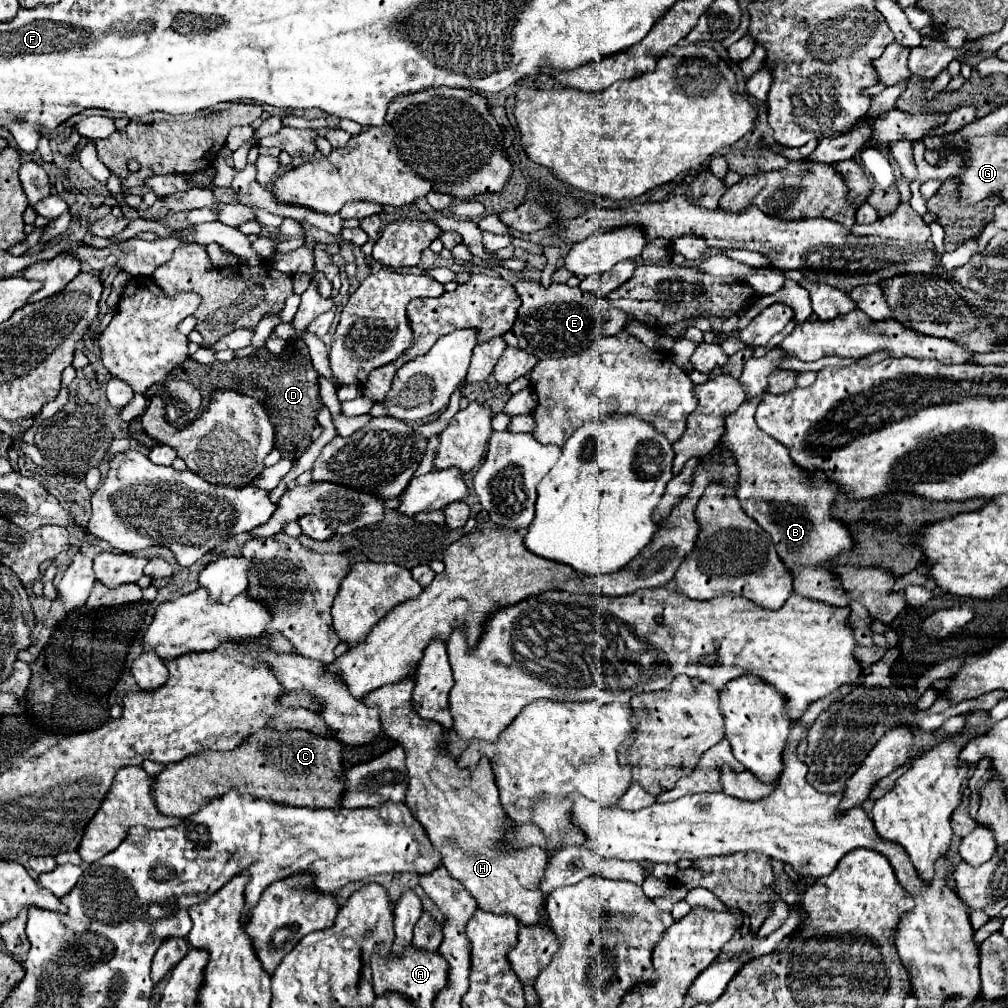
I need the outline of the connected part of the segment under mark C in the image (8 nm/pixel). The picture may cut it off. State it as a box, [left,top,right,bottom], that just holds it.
[153,728,345,818]

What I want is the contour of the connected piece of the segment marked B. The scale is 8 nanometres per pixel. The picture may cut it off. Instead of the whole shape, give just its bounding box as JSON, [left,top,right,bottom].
[719,397,853,570]

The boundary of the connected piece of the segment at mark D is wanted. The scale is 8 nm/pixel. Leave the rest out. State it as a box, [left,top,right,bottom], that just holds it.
[173,340,321,460]

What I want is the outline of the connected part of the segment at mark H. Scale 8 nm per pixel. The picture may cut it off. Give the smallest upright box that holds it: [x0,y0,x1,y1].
[363,678,547,926]

